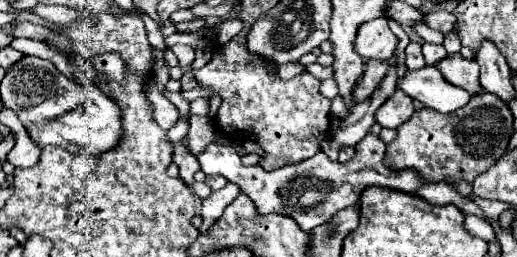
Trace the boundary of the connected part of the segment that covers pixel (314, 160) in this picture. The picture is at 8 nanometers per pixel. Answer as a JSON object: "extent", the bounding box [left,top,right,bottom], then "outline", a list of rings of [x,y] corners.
{"extent":[198,133,484,231],"outline":[[[368,133],[356,145],[354,159],[350,159],[348,163],[340,163],[338,169],[336,169],[336,161],[330,161],[322,151],[318,151],[310,159],[304,159],[296,165],[286,165],[282,169],[268,173],[262,167],[244,167],[240,163],[238,153],[234,151],[234,147],[220,145],[220,143],[210,143],[202,153],[198,153],[198,161],[200,161],[200,167],[206,175],[212,175],[212,173],[224,175],[228,181],[240,185],[242,193],[246,193],[256,203],[258,213],[262,213],[262,215],[266,215],[266,213],[288,215],[304,231],[312,231],[314,227],[328,223],[328,219],[332,219],[332,215],[336,215],[336,211],[356,205],[360,199],[360,193],[372,185],[414,193],[414,195],[424,197],[432,205],[452,203],[452,205],[460,207],[464,213],[474,213],[478,217],[484,217],[484,213],[478,209],[478,205],[474,201],[470,201],[468,197],[462,197],[446,183],[424,183],[424,181],[420,181],[420,177],[414,171],[386,169],[386,165],[382,163],[384,153],[386,153],[386,145],[378,137]]]}

